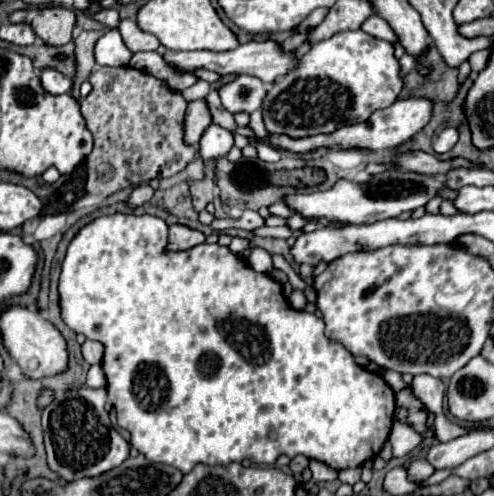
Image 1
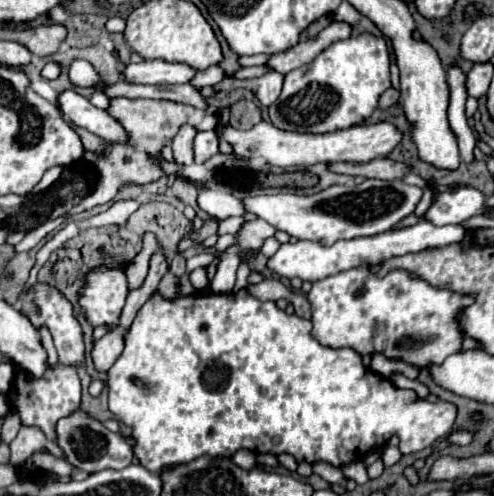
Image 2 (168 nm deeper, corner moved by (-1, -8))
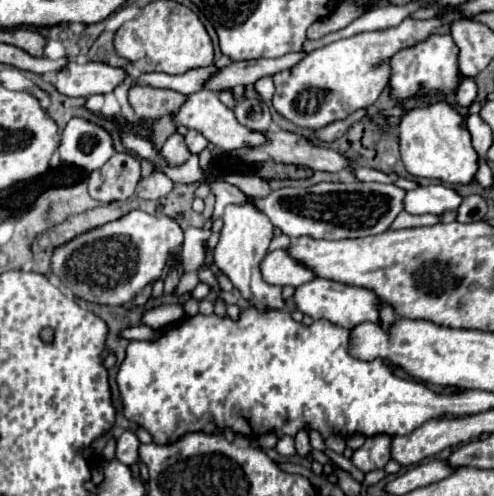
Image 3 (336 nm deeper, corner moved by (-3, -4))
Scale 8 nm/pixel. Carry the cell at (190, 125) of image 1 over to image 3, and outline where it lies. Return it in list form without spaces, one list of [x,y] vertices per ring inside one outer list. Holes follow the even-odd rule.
[[[172,134],[160,152],[162,152],[168,166],[180,166],[190,158],[190,152],[184,144],[184,136],[180,136],[180,134]]]

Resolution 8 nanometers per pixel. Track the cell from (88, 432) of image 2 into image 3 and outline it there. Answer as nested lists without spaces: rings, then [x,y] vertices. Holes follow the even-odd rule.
[[[124,430],[122,436],[118,438],[118,448],[116,448],[118,460],[128,466],[138,462],[138,446],[140,446],[138,436],[132,430]]]

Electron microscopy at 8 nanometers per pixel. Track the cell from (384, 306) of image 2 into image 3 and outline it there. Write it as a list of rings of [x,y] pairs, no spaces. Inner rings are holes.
[[[312,278],[310,282],[298,286],[292,294],[292,300],[294,300],[296,308],[302,314],[310,316],[312,320],[326,318],[342,328],[352,328],[352,326],[362,324],[362,322],[378,322],[380,320],[378,308],[376,308],[380,298],[374,292],[370,292],[366,288],[354,288],[354,286],[340,284],[340,282],[332,282],[326,278]]]

